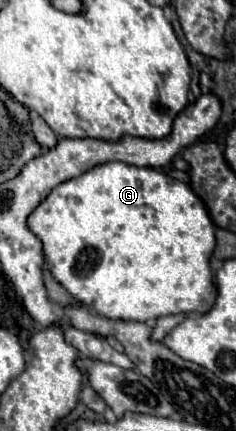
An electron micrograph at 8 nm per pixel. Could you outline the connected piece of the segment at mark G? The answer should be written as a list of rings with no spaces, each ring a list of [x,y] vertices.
[[[112,161],[106,165],[98,165],[96,169],[80,175],[78,179],[66,181],[52,189],[52,193],[34,209],[34,213],[28,217],[28,227],[42,239],[44,245],[44,257],[46,263],[52,265],[52,275],[74,295],[82,305],[94,307],[100,315],[110,319],[124,319],[124,321],[148,321],[158,319],[164,315],[176,315],[176,313],[206,313],[212,309],[212,269],[210,269],[210,257],[216,245],[214,237],[214,223],[210,217],[206,217],[206,205],[196,197],[196,193],[182,181],[174,181],[168,175],[154,171],[150,167],[132,167],[120,161]]]

